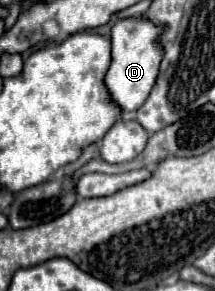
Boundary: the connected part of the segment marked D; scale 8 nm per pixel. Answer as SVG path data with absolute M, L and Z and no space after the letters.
M130 17L130 19L118 19L110 29L110 43L112 43L112 63L106 71L104 85L108 89L110 101L120 107L124 113L136 111L148 97L152 85L158 77L160 67L160 45L156 45L156 25L152 25L144 17Z

